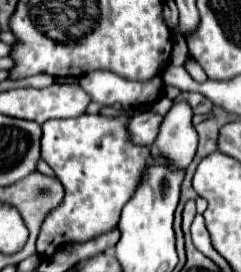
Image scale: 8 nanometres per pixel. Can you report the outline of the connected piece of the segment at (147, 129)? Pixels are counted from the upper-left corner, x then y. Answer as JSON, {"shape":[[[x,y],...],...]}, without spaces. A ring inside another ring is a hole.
{"shape":[[[145,111],[141,115],[131,117],[131,121],[129,121],[131,139],[137,145],[151,145],[155,141],[155,137],[159,135],[161,121],[163,121],[163,115],[153,113],[153,111]]]}

